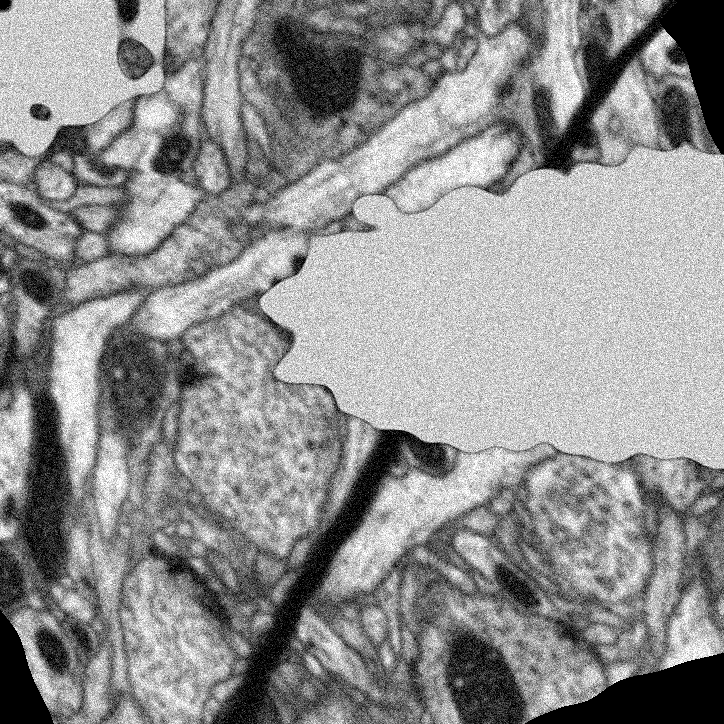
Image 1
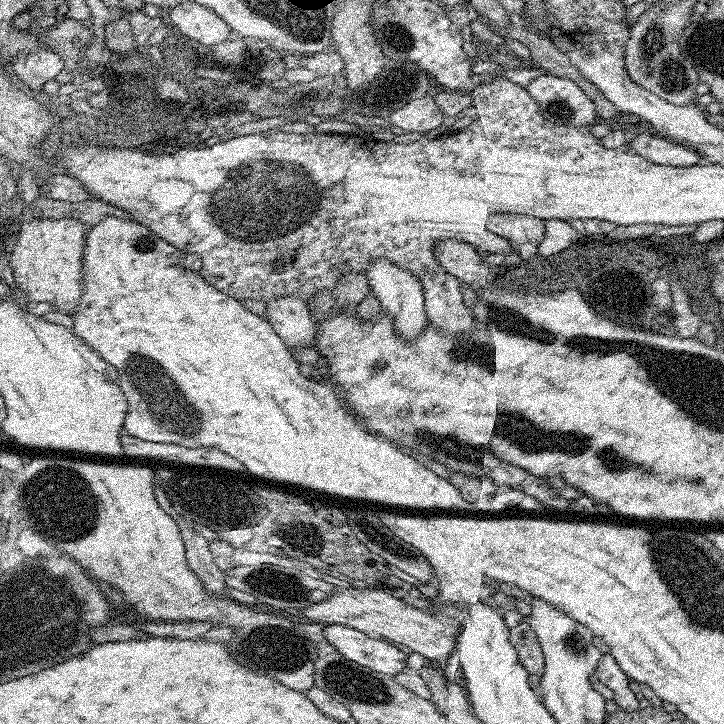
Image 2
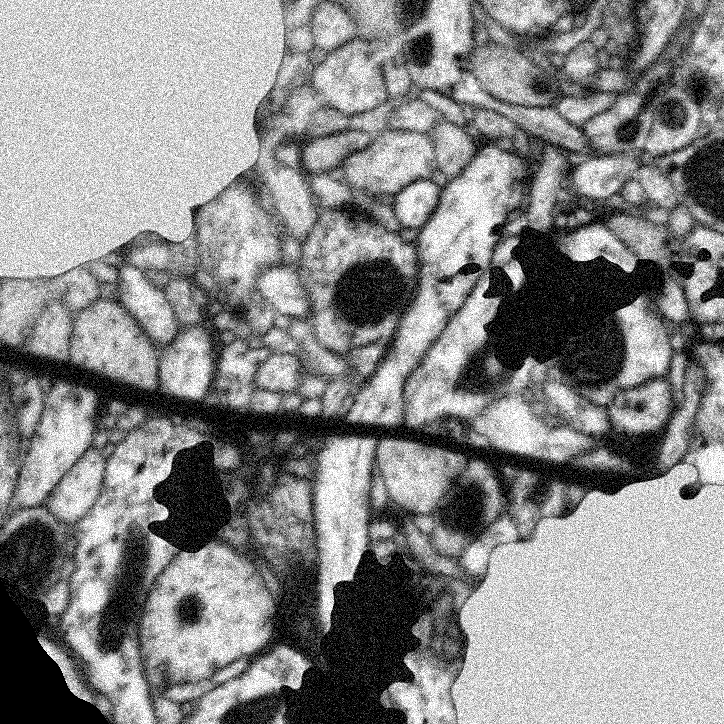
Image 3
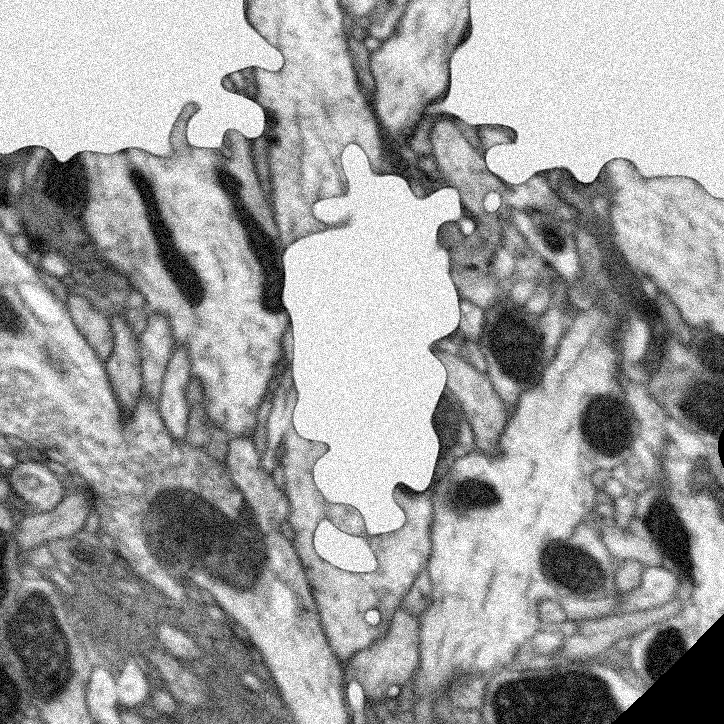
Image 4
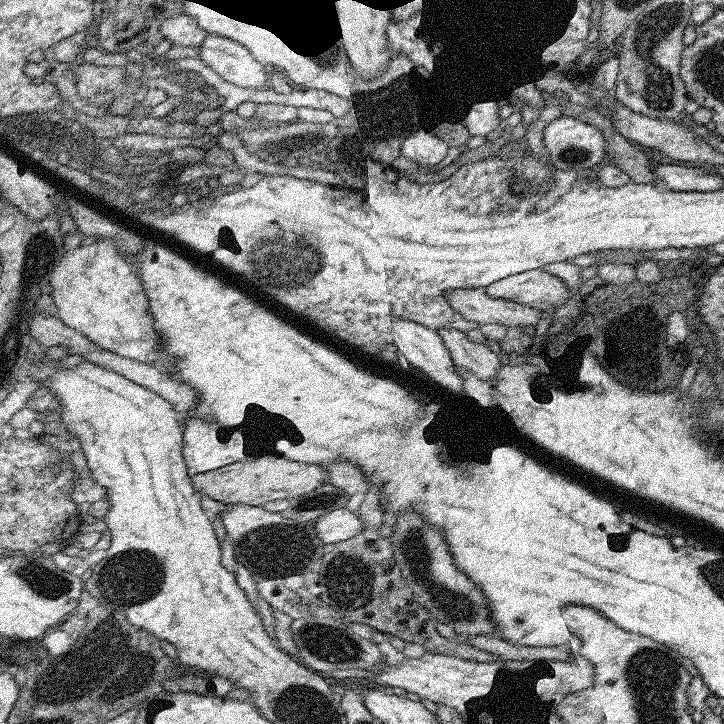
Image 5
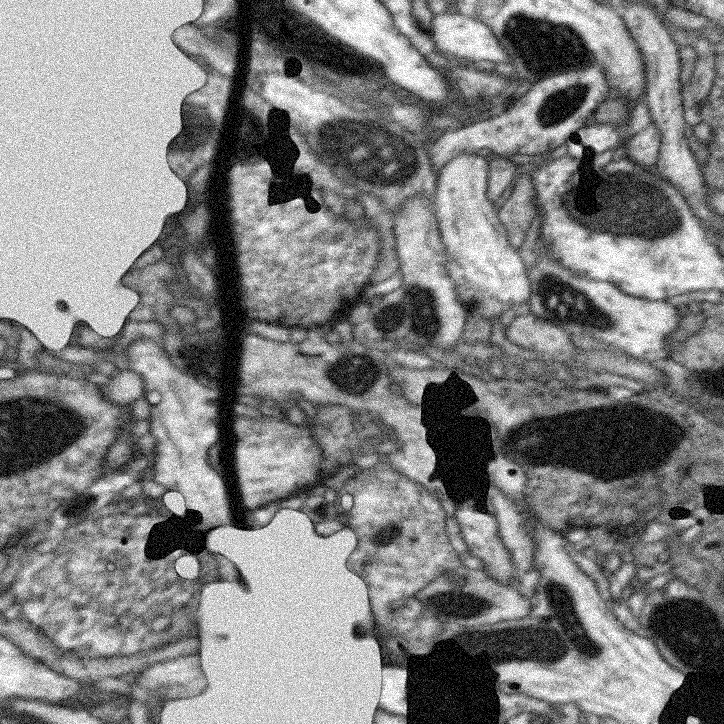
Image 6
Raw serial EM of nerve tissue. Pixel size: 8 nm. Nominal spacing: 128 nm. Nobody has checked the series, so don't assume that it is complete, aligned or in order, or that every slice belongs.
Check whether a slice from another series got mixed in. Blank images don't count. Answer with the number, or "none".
3

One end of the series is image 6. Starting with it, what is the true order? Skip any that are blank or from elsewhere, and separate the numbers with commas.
6, 1, 5, 2, 4

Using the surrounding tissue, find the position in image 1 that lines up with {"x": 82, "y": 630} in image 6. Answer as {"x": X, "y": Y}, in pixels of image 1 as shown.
{"x": 642, "y": 557}

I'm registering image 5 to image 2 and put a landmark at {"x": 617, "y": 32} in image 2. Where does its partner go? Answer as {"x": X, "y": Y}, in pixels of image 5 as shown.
{"x": 610, "y": 61}

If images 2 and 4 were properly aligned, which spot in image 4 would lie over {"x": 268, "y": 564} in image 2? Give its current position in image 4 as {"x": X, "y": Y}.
{"x": 531, "y": 247}

